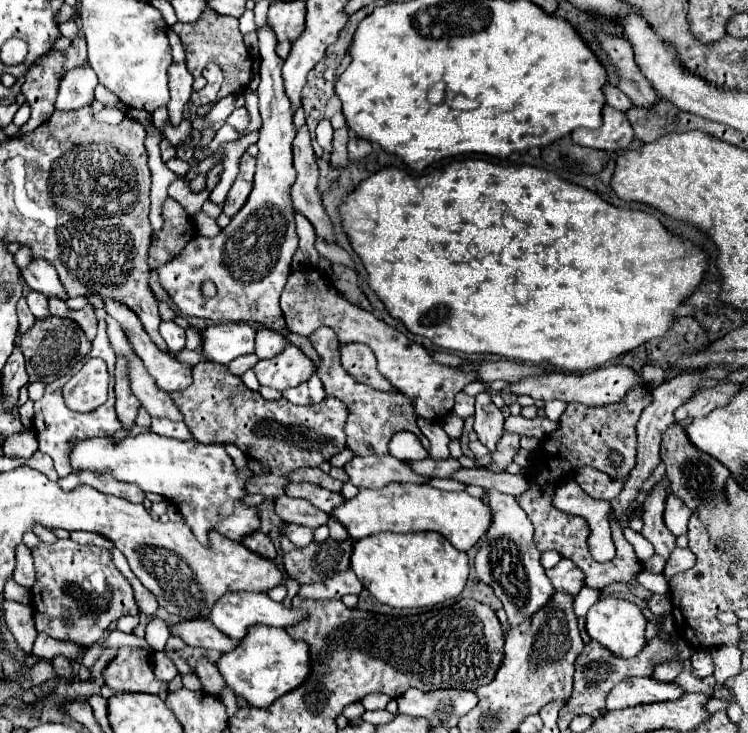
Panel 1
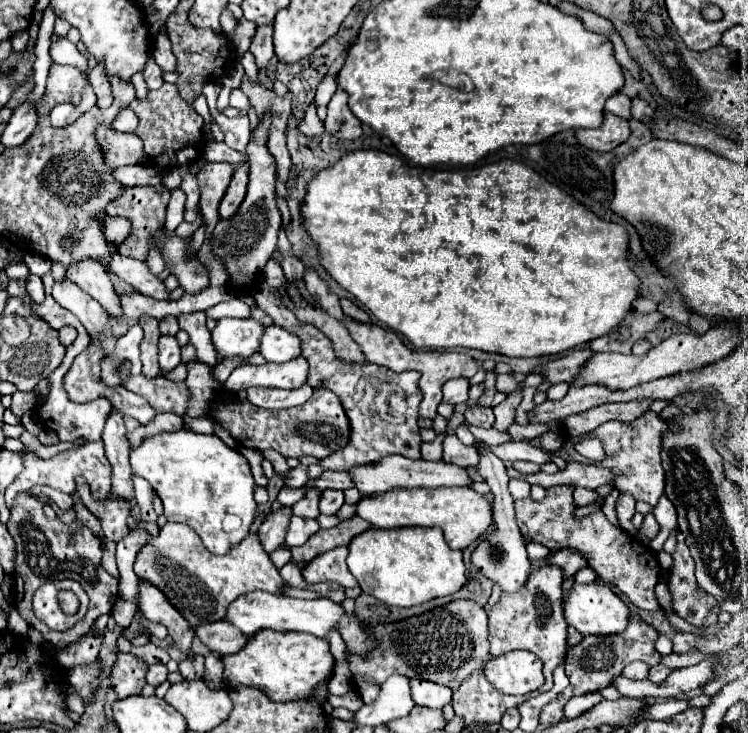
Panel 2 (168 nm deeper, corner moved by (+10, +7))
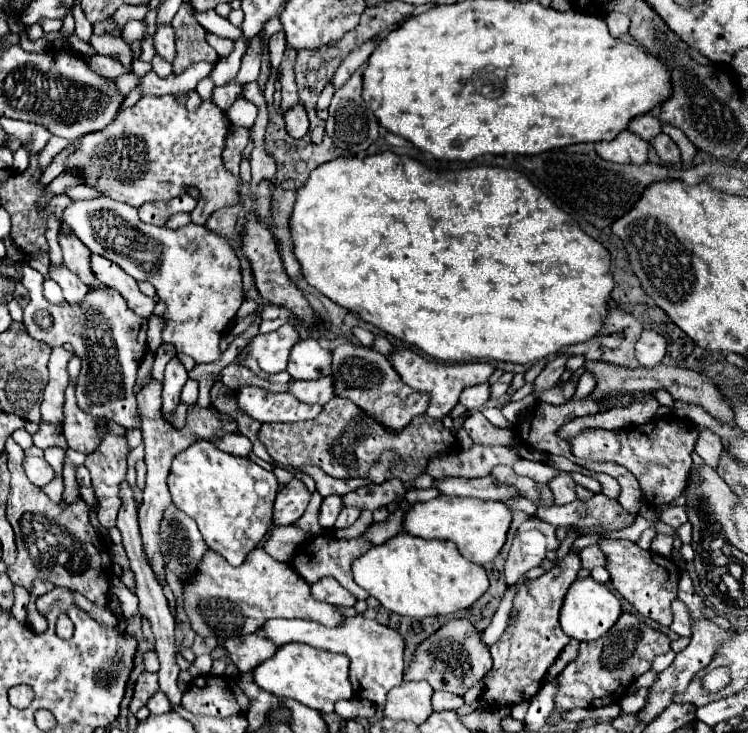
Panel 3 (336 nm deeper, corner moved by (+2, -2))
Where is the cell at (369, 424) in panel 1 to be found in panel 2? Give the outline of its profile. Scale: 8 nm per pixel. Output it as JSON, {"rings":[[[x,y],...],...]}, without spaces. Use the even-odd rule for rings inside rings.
{"rings":[[[266,282],[256,284],[256,286],[250,290],[250,294],[256,298],[258,306],[274,320],[276,326],[280,326],[280,328],[284,328],[284,330],[288,330],[288,332],[294,332],[294,334],[302,340],[302,356],[304,356],[304,358],[308,360],[308,364],[310,364],[308,384],[310,384],[312,388],[328,388],[328,390],[332,390],[332,392],[340,398],[344,410],[346,410],[346,414],[348,414],[348,418],[350,418],[350,426],[352,426],[350,442],[348,442],[346,448],[342,448],[342,450],[334,452],[332,456],[322,458],[322,460],[318,462],[324,470],[348,472],[348,470],[352,470],[354,466],[368,466],[368,464],[380,462],[380,460],[382,460],[384,456],[388,456],[388,454],[400,454],[400,456],[414,458],[414,460],[422,458],[422,456],[420,456],[422,438],[420,438],[420,430],[418,430],[418,424],[416,424],[416,420],[418,420],[418,406],[420,406],[420,402],[422,402],[422,392],[418,390],[418,378],[420,378],[418,372],[402,372],[402,374],[396,374],[396,372],[392,372],[392,370],[388,370],[388,368],[384,368],[384,366],[370,364],[370,362],[348,364],[348,362],[344,362],[342,358],[336,356],[330,338],[326,338],[326,334],[322,334],[318,328],[306,326],[306,324],[298,322],[296,316],[294,316],[288,308],[284,308],[284,306],[280,304],[280,298],[278,298],[276,290],[268,290],[268,284],[266,284]],[[388,402],[404,402],[404,408],[396,414],[396,408],[394,408],[394,406],[388,406],[388,410],[386,410],[386,404],[388,404]]]}

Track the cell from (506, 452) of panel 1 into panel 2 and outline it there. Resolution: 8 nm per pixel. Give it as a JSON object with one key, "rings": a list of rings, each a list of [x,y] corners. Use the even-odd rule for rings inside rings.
{"rings":[[[524,382],[518,384],[518,388],[506,396],[506,400],[498,406],[494,406],[494,414],[496,414],[496,422],[494,428],[496,430],[508,430],[508,426],[514,422],[514,414],[518,404],[522,402],[522,392],[524,392]]]}

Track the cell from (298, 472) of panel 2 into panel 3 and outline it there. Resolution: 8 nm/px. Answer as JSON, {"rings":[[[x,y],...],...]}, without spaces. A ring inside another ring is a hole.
{"rings":[[[292,479],[278,493],[274,503],[274,523],[276,525],[292,525],[304,511],[310,501],[310,491],[300,479]]]}

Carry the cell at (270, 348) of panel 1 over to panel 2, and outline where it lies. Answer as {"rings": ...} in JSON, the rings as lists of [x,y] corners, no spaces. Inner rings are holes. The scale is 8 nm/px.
{"rings":[[[268,326],[264,336],[262,336],[262,346],[260,346],[260,354],[268,360],[268,362],[290,362],[294,358],[298,358],[302,354],[300,348],[300,338],[296,334],[290,334],[286,330],[282,330],[280,326]]]}

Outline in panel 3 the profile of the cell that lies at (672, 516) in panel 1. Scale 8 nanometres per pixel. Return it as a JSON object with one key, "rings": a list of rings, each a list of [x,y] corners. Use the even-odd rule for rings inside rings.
{"rings":[[[668,507],[668,509],[662,513],[660,521],[664,521],[666,525],[670,525],[672,529],[678,529],[678,527],[684,525],[688,519],[686,519],[686,511],[682,511],[682,507]]]}

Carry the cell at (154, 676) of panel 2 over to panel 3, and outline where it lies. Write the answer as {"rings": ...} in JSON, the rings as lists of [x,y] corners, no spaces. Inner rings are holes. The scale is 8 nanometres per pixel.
{"rings":[[[156,691],[154,693],[154,699],[148,701],[148,709],[150,713],[168,713],[170,711],[170,701],[166,699],[166,693],[162,695],[162,691]]]}

